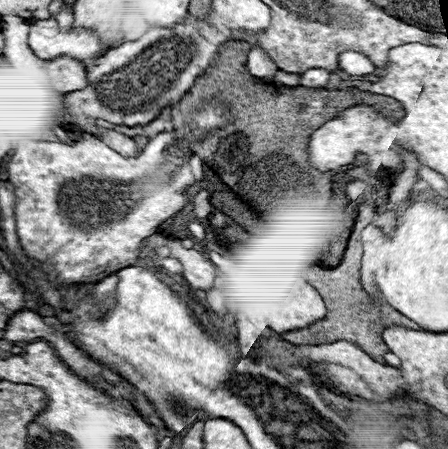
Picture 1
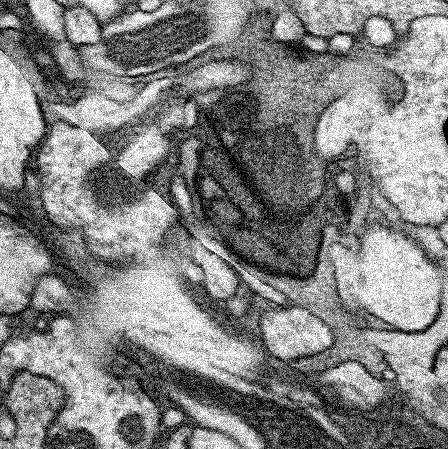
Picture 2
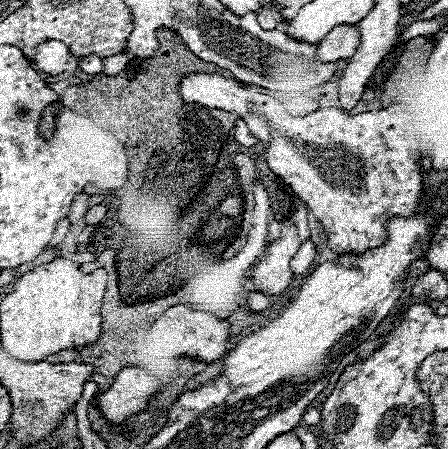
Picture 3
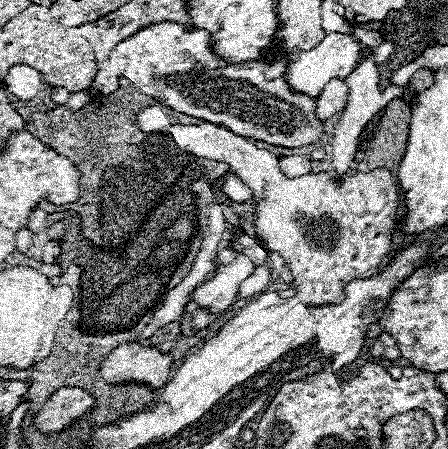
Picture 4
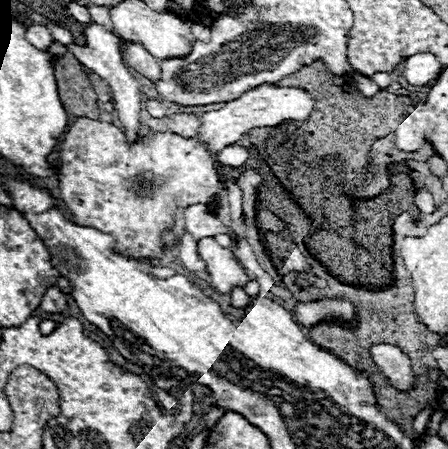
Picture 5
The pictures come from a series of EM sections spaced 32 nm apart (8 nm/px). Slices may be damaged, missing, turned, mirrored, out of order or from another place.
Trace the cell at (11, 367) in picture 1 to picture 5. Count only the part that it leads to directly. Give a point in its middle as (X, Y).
(110, 432)

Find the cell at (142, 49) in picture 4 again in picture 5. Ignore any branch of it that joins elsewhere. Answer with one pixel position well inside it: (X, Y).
(292, 19)

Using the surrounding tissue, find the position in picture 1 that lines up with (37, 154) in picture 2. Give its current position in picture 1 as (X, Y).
(6, 165)

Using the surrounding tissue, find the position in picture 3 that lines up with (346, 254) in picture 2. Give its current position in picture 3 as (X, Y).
(90, 282)

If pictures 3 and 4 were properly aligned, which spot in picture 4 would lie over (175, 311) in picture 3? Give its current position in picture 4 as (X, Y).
(129, 343)

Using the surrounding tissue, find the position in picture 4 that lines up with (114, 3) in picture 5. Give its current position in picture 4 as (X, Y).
(352, 42)

